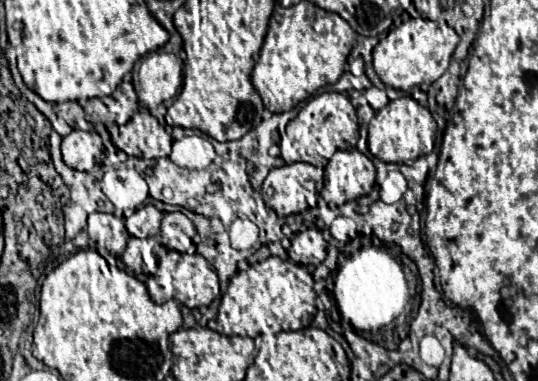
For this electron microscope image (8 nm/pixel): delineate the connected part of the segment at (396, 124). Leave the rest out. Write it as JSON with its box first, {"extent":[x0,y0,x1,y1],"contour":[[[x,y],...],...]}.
{"extent":[368,96,436,164],"contour":[[[402,96],[382,110],[376,112],[376,116],[368,124],[368,148],[370,152],[380,158],[382,162],[396,162],[402,164],[412,158],[420,158],[434,148],[434,136],[436,136],[436,122],[430,114],[430,110],[422,104],[418,104],[410,96]]]}

